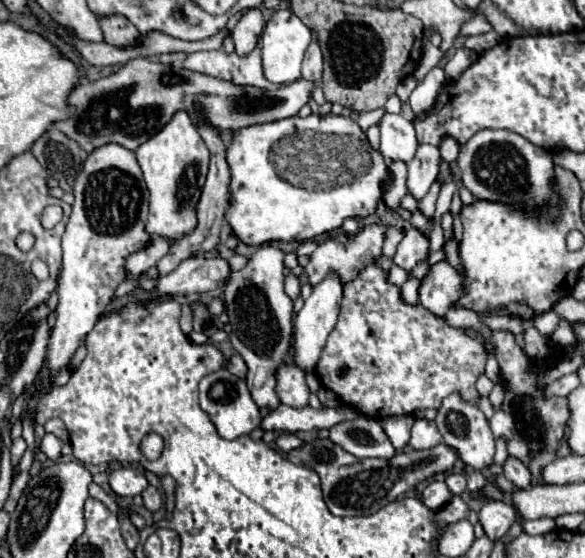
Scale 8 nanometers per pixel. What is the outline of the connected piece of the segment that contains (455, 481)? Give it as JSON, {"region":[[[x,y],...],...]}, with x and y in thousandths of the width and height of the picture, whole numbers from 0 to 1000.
{"region":[[[766,849],[762,871],[776,889],[786,889],[797,878],[797,853],[793,849]]]}

